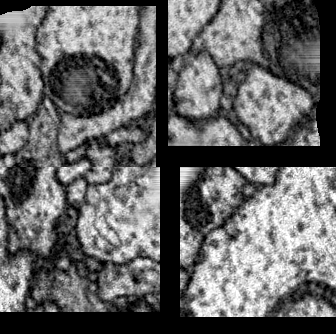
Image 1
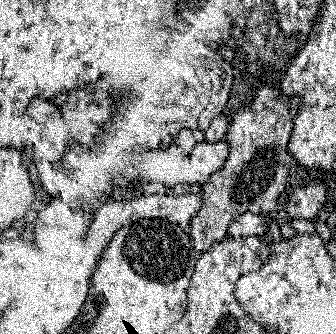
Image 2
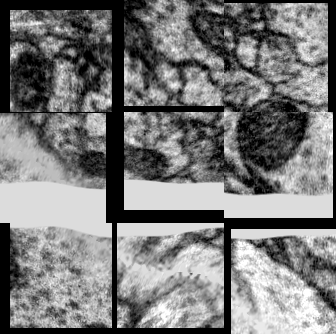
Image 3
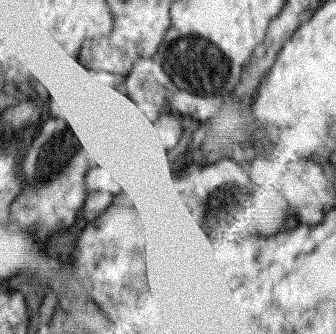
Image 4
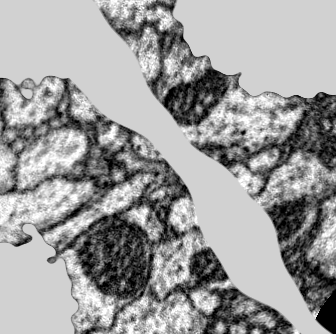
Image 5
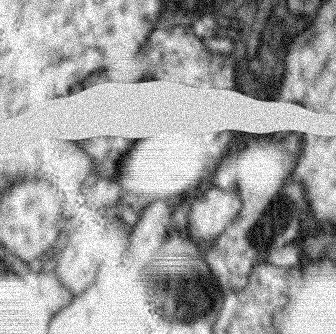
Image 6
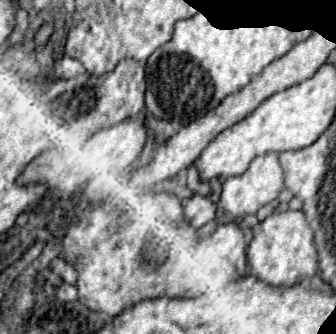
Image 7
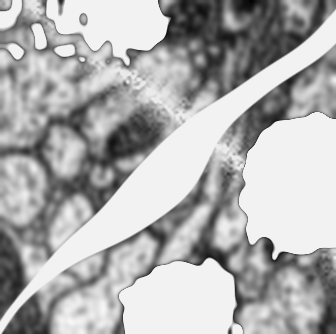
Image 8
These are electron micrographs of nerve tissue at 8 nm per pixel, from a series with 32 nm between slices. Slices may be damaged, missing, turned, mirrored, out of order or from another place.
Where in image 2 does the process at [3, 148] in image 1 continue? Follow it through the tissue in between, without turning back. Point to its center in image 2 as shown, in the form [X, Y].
[248, 225]

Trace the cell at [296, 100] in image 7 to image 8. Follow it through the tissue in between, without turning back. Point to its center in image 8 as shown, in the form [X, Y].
[84, 319]

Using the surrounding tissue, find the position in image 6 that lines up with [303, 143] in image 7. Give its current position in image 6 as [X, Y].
[55, 321]

